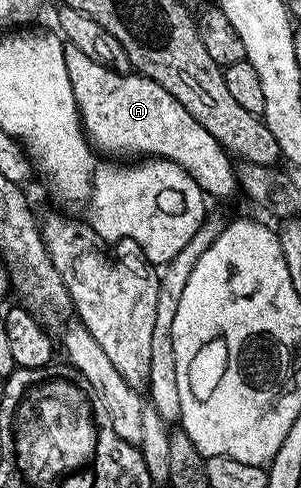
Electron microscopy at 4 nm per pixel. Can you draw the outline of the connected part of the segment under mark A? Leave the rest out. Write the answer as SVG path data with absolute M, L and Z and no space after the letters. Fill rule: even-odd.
M64 42L63 52L83 132L96 152L107 157L135 155L131 157L173 161L173 165L181 165L181 169L197 181L204 196L212 200L227 199L237 191L237 171L228 151L216 141L213 133L185 113L185 105L181 105L173 93L165 93L165 89L147 75L114 71L101 65L72 43Z

